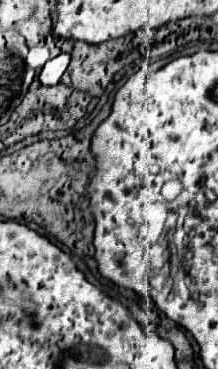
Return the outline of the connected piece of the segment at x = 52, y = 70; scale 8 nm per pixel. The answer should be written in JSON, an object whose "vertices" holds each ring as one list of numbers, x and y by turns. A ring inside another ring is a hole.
{"vertices":[[61,53,61,55,49,59,49,61,43,65,43,69,41,69,39,81,41,81,43,85,57,85,59,79,61,79,61,75,65,73,67,65,69,65,69,55,67,55,67,53]]}

